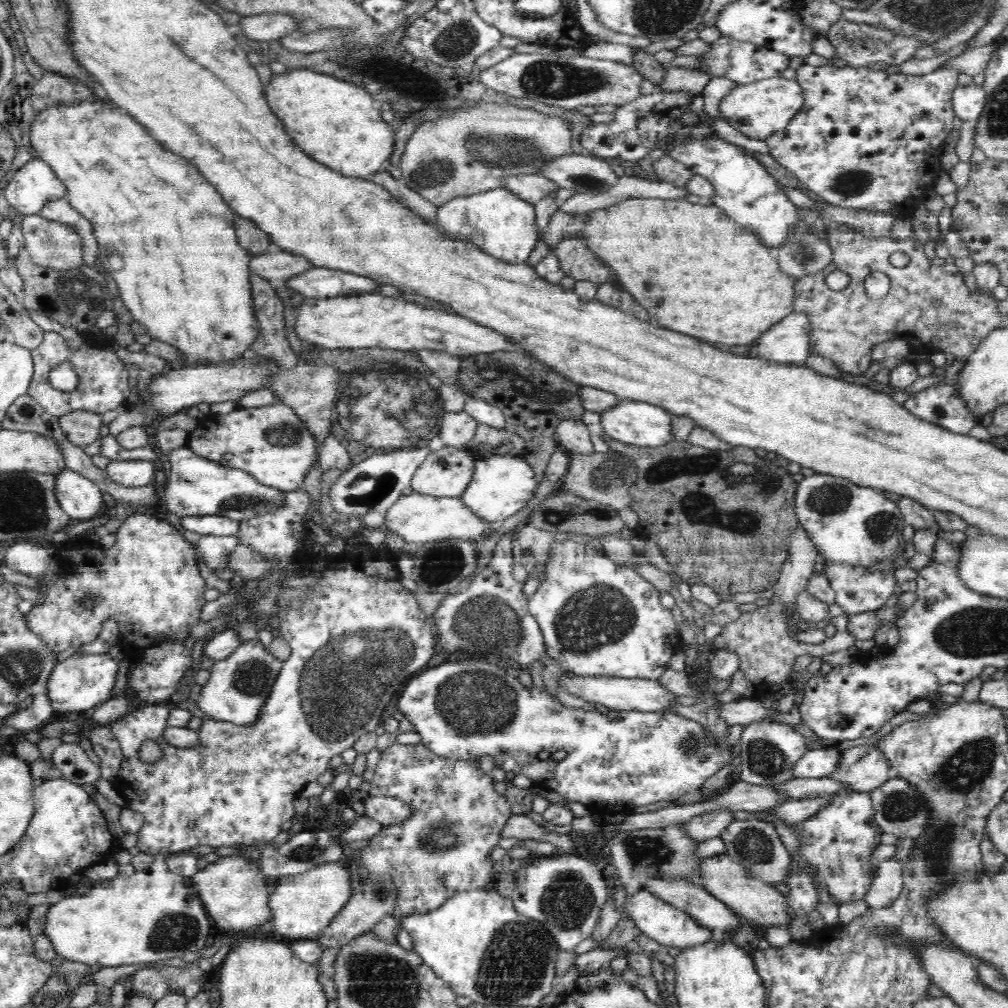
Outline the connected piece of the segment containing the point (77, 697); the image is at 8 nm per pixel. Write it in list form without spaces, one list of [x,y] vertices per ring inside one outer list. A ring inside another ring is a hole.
[[[76,652],[62,662],[58,662],[46,689],[56,715],[84,712],[110,699],[116,682],[118,663],[118,660],[111,658],[108,652],[102,654]]]

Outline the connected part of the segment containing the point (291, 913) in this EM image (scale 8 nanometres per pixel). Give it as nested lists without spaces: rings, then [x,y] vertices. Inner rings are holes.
[[[334,863],[316,866],[304,874],[278,879],[270,900],[274,912],[270,929],[274,930],[278,937],[292,941],[322,935],[338,918],[339,912],[347,906],[353,895],[350,873],[352,874],[340,863]]]

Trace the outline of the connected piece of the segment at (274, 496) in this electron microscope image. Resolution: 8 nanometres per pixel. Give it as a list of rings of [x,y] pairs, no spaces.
[[[188,445],[168,448],[165,458],[172,462],[169,486],[164,491],[163,511],[178,516],[220,515],[247,521],[270,515],[287,506],[289,491],[260,483],[251,472],[232,468],[196,454]]]

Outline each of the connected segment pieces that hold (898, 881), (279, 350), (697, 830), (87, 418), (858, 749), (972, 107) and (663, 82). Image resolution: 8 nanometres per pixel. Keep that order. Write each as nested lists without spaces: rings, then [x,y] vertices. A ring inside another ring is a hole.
[[[894,858],[881,862],[872,874],[868,892],[864,894],[864,904],[875,909],[890,907],[900,896],[903,884],[900,863]]]
[[[257,273],[252,274],[250,281],[256,316],[262,328],[252,351],[275,357],[284,369],[296,368],[299,355],[294,353],[287,340],[288,332],[284,327],[286,305],[276,293],[276,282],[268,281]]]
[[[716,808],[692,818],[688,824],[688,834],[698,841],[720,837],[732,822],[736,822],[731,808]]]
[[[87,408],[58,415],[58,422],[64,439],[80,449],[88,448],[100,438],[100,426],[103,425],[102,413]]]
[[[860,744],[844,751],[844,762],[831,774],[832,778],[846,780],[851,790],[871,791],[884,784],[892,775],[888,754],[874,744]]]
[[[973,82],[968,86],[956,87],[951,101],[958,118],[963,121],[978,121],[984,112],[987,94],[983,85],[976,85]]]
[[[685,67],[665,69],[664,76],[656,82],[655,90],[664,95],[684,93],[691,95],[701,94],[710,77],[700,71]]]

